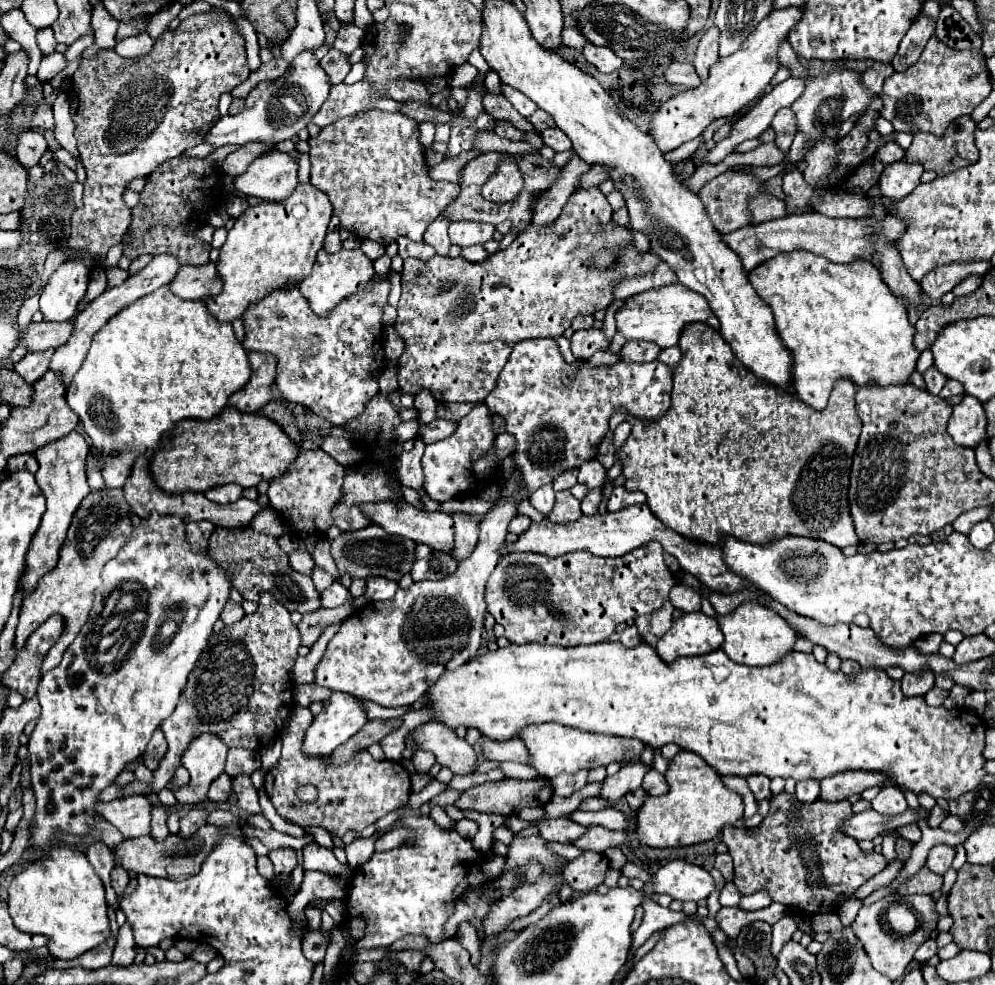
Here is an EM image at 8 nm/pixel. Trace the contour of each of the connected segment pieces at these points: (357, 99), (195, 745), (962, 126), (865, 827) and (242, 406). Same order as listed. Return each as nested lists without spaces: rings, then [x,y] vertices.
[[[359,81],[353,85],[333,85],[327,101],[319,109],[319,113],[311,119],[317,127],[327,127],[345,115],[355,115],[359,111],[380,109],[388,112],[400,111],[399,102],[390,103],[390,98],[373,95],[371,85],[367,81]]]
[[[199,735],[191,741],[183,753],[183,767],[189,771],[191,779],[187,785],[175,789],[179,805],[193,807],[207,801],[207,789],[223,773],[227,757],[227,745],[215,735]]]
[[[971,115],[967,117],[957,117],[945,131],[943,137],[931,137],[931,133],[915,133],[911,147],[907,149],[905,161],[907,163],[919,163],[925,169],[933,169],[937,175],[947,175],[953,169],[971,165],[979,159],[979,151],[975,147],[975,121],[971,119]]]
[[[873,809],[869,811],[863,811],[863,813],[857,813],[853,815],[851,819],[847,819],[841,829],[843,833],[851,835],[851,837],[857,837],[857,839],[873,839],[879,835],[879,831],[883,829],[897,829],[901,825],[909,825],[909,823],[917,823],[921,817],[927,819],[927,811],[925,809],[919,809],[919,811],[911,811],[907,809],[901,817],[883,817],[879,813],[875,813]]]
[[[249,353],[253,375],[245,389],[231,397],[231,405],[243,413],[257,413],[263,405],[271,401],[271,385],[275,383],[277,361],[271,353]]]

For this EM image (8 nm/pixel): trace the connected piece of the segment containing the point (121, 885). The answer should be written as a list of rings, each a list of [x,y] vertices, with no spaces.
[[[115,867],[115,869],[113,869],[113,873],[111,873],[111,877],[113,877],[111,885],[113,885],[115,893],[119,893],[119,895],[121,895],[121,893],[125,891],[127,883],[129,883],[129,873],[127,873],[125,869],[119,869],[119,867]]]

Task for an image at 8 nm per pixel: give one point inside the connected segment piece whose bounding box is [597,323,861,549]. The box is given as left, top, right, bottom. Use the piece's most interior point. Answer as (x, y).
(735, 458)

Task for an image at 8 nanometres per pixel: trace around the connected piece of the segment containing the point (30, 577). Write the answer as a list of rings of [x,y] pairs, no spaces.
[[[71,431],[65,437],[47,443],[45,447],[35,451],[35,459],[39,461],[39,471],[37,471],[37,483],[43,489],[43,495],[47,497],[47,511],[41,519],[41,525],[31,539],[31,549],[27,551],[27,569],[23,569],[23,577],[19,579],[19,589],[23,591],[23,597],[27,597],[39,583],[39,579],[51,571],[57,565],[59,549],[67,537],[67,529],[71,525],[73,513],[83,501],[83,497],[91,491],[85,479],[85,457],[89,453],[87,441]]]

